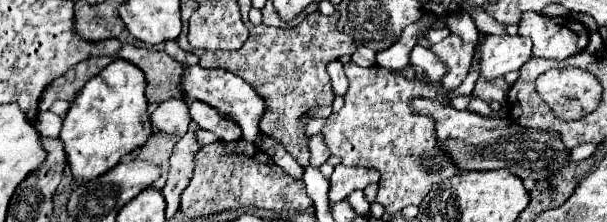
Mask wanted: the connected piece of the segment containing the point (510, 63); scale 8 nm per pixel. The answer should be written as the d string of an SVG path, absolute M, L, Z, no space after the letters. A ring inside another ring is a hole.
M485 34L477 44L477 52L481 54L481 76L491 80L519 70L531 58L531 46L531 38Z

